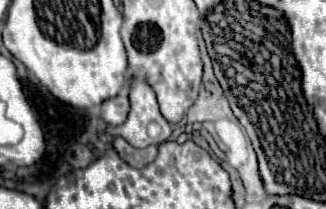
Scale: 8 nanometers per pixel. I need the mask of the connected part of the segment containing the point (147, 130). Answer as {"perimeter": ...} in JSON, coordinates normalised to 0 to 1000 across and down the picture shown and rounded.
{"perimeter":[[[396,378],[402,531],[377,598],[353,608],[353,646],[371,646],[408,703],[488,694],[518,665],[525,598],[500,569],[475,435],[439,397],[439,378]]]}

